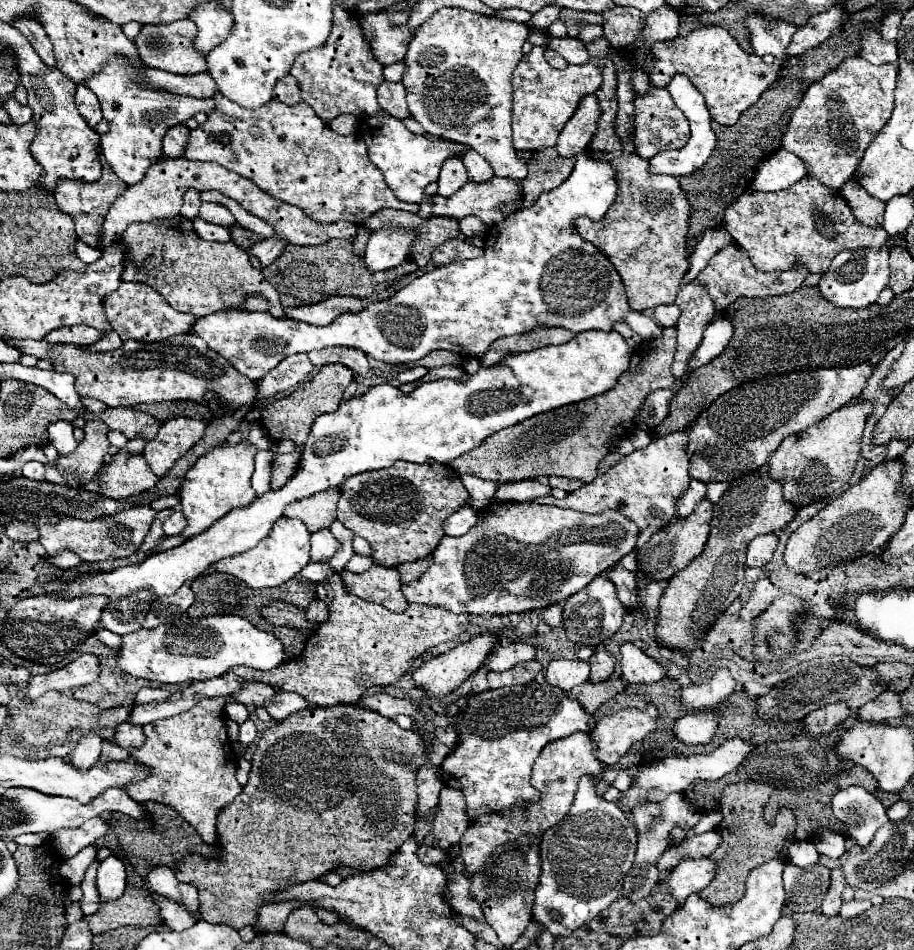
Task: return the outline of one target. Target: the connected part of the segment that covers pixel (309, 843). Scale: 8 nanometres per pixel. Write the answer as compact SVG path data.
M333 705L333 707L309 707L305 711L299 711L297 715L291 715L289 719L277 723L275 727L269 727L263 731L259 743L253 749L253 759L251 759L251 773L249 773L249 783L243 787L241 795L221 811L217 817L219 823L219 847L221 847L221 859L205 859L201 855L189 855L181 859L175 867L175 875L181 883L189 883L197 887L199 891L199 905L203 919L209 923L229 923L234 929L240 930L245 926L253 927L257 923L257 917L249 917L249 913L255 913L261 903L269 903L277 891L289 887L289 885L299 885L311 879L319 879L325 871L333 867L353 867L361 871L371 871L375 869L369 861L387 861L399 847L401 843L412 835L414 829L417 791L415 791L415 775L426 760L436 760L438 767L443 759L451 753L453 747L457 745L457 732L453 727L453 722L449 721L448 727L437 727L433 733L434 737L430 744L423 740L425 731L405 731L401 729L393 719L379 715L377 711L369 709L359 709L355 705Z

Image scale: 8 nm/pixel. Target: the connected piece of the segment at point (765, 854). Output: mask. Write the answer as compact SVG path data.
M755 781L731 783L723 789L719 797L719 807L715 809L723 815L723 821L715 829L721 835L721 843L709 855L709 859L715 861L715 879L705 889L699 891L701 899L707 899L711 905L721 907L721 905L737 903L737 899L743 897L745 877L749 869L773 857L787 859L789 845L797 841L795 839L796 818L791 810L784 808L782 817L777 817L775 823L767 823L763 819L763 811L771 799L771 793L773 793L771 785Z

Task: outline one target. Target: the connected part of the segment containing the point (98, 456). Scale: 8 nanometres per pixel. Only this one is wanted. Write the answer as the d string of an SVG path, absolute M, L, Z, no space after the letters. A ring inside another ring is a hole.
M93 419L85 423L83 431L85 431L85 439L77 445L77 449L71 455L63 455L57 459L57 469L65 477L75 473L81 475L85 483L89 483L93 475L103 467L103 457L107 455L109 449L109 441L107 441L109 427L103 421Z

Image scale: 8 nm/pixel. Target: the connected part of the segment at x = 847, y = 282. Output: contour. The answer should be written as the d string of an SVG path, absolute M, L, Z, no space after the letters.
M883 247L881 251L869 251L869 249L857 249L857 251L843 251L839 253L829 271L821 275L819 291L821 295L837 305L837 307L851 307L851 309L863 309L877 301L883 287L889 283L889 247Z

